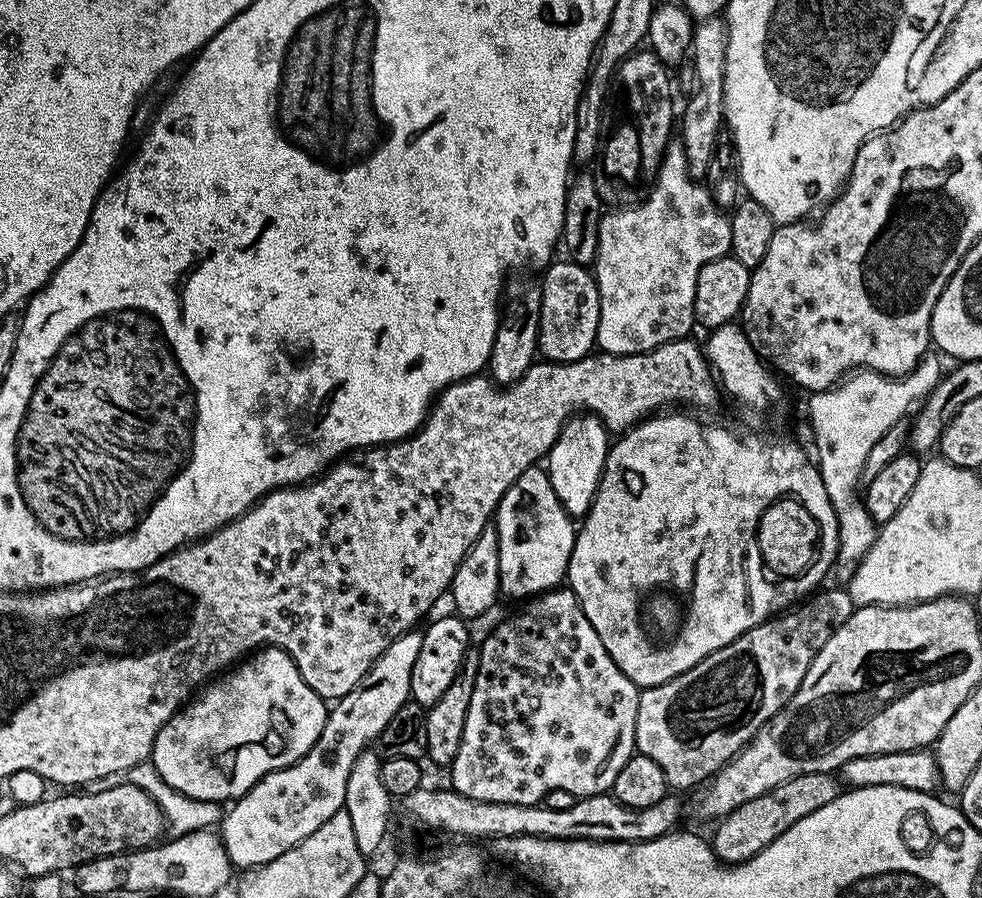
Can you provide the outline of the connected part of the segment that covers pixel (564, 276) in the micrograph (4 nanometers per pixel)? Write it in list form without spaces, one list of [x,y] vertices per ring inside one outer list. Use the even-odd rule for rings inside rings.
[[[569,258],[549,263],[540,289],[540,342],[538,352],[553,364],[572,364],[596,348],[600,295],[595,275]]]

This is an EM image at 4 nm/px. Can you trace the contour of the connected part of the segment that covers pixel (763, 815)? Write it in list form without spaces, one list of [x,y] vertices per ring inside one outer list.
[[[803,772],[798,778],[790,778],[774,786],[774,790],[766,794],[758,794],[758,798],[750,798],[750,802],[742,802],[742,806],[715,825],[716,833],[710,836],[710,843],[716,859],[729,866],[745,864],[751,856],[770,846],[774,838],[790,830],[794,822],[806,818],[806,814],[814,814],[814,810],[822,810],[826,802],[834,802],[841,791],[841,781],[833,773]]]

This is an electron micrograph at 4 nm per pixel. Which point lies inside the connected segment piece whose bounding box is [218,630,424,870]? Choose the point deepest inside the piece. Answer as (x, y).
(284, 807)

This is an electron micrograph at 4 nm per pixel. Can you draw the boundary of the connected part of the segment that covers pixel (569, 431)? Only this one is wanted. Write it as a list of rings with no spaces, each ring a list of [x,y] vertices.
[[[576,414],[564,423],[546,457],[546,471],[554,494],[558,494],[558,502],[562,502],[569,516],[583,518],[590,510],[604,473],[609,447],[610,433],[599,416]]]

